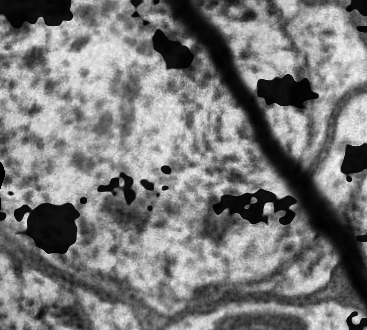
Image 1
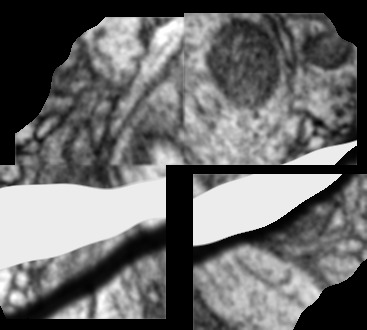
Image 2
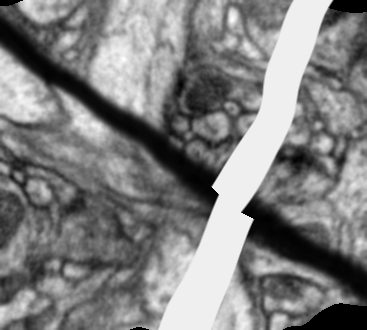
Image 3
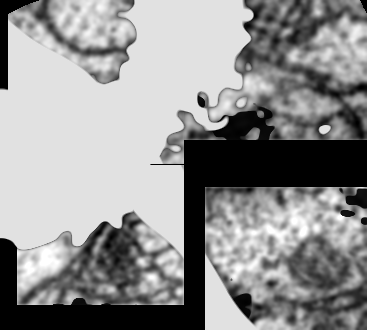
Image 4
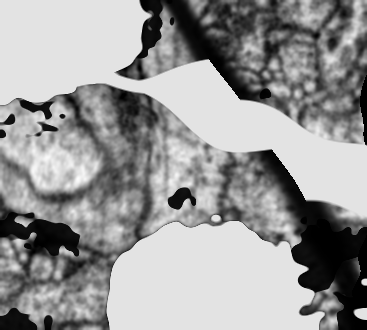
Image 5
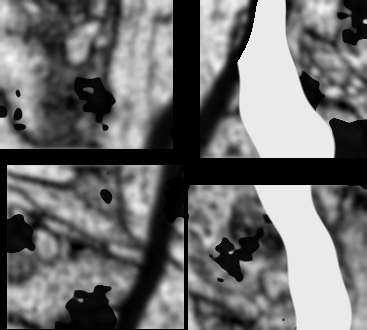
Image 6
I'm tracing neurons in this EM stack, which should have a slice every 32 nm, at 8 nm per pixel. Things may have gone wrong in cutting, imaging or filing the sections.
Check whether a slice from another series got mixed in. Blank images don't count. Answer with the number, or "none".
1

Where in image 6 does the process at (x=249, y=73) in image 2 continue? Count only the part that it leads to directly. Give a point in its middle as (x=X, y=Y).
(x=221, y=212)

